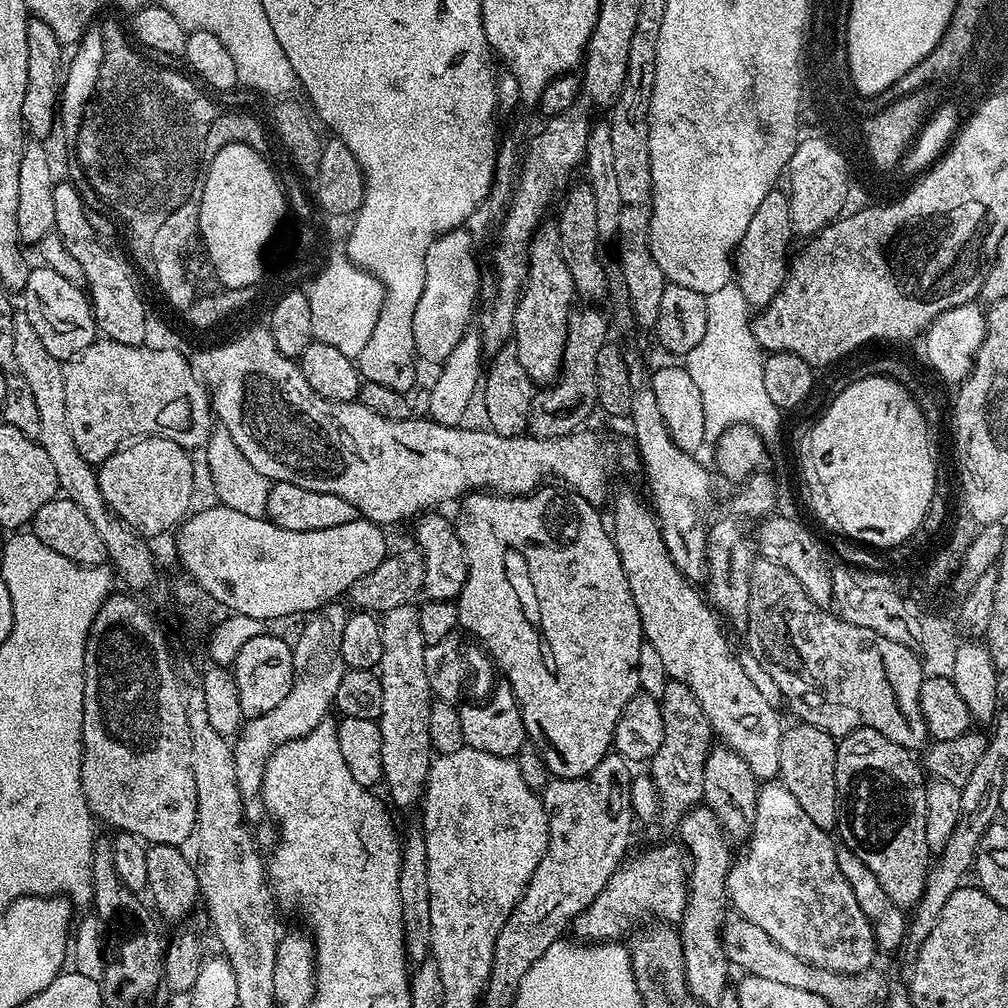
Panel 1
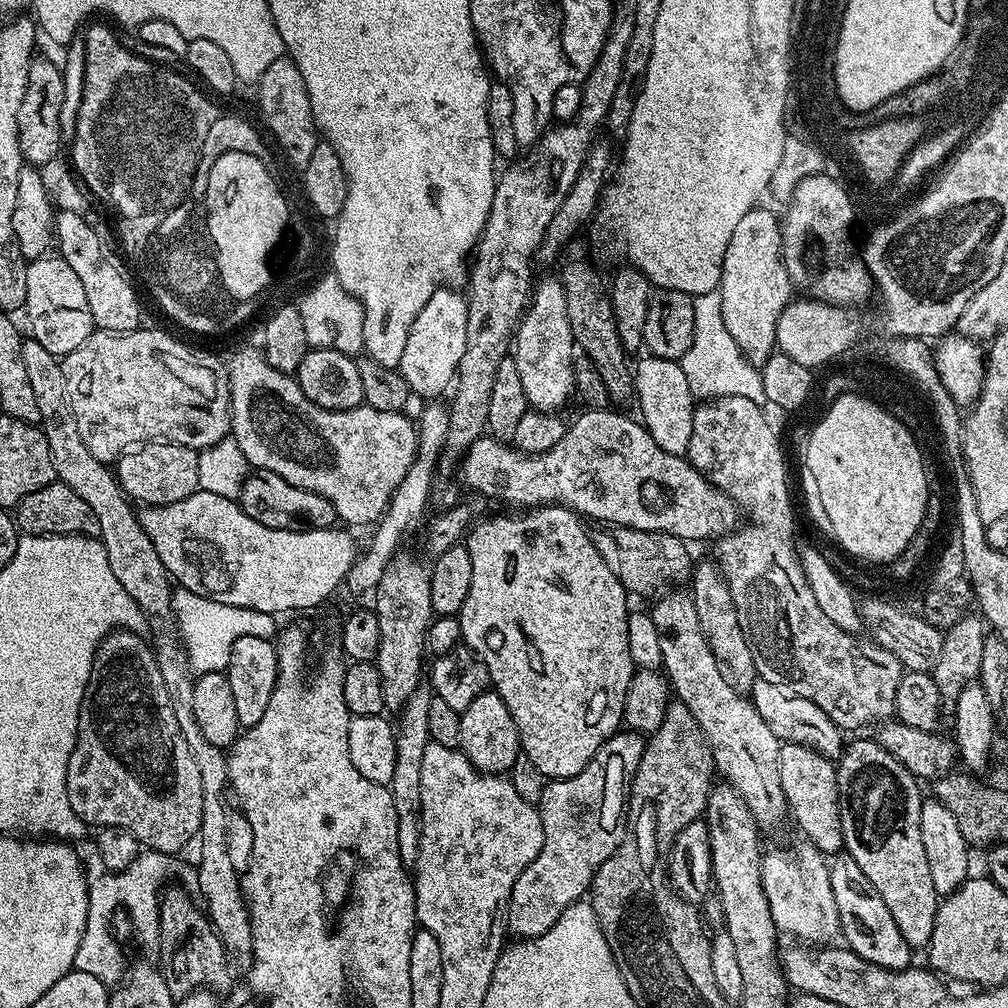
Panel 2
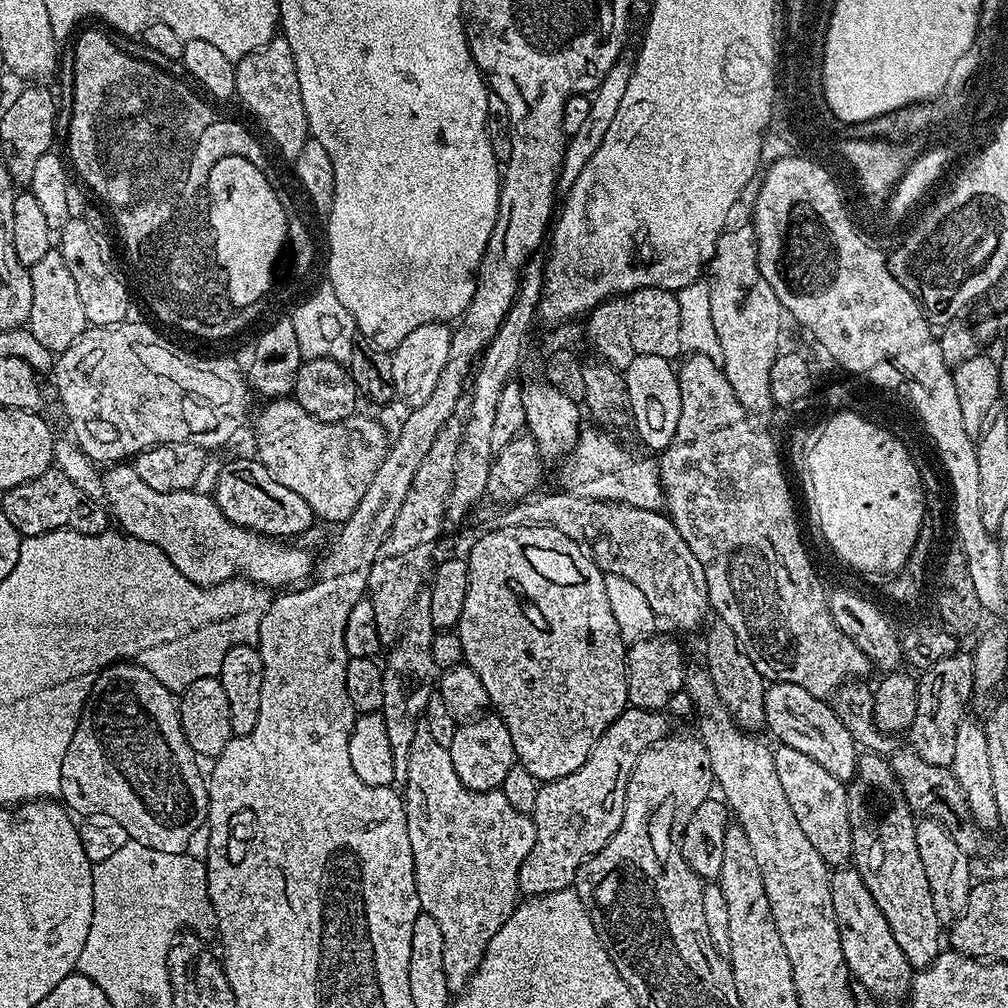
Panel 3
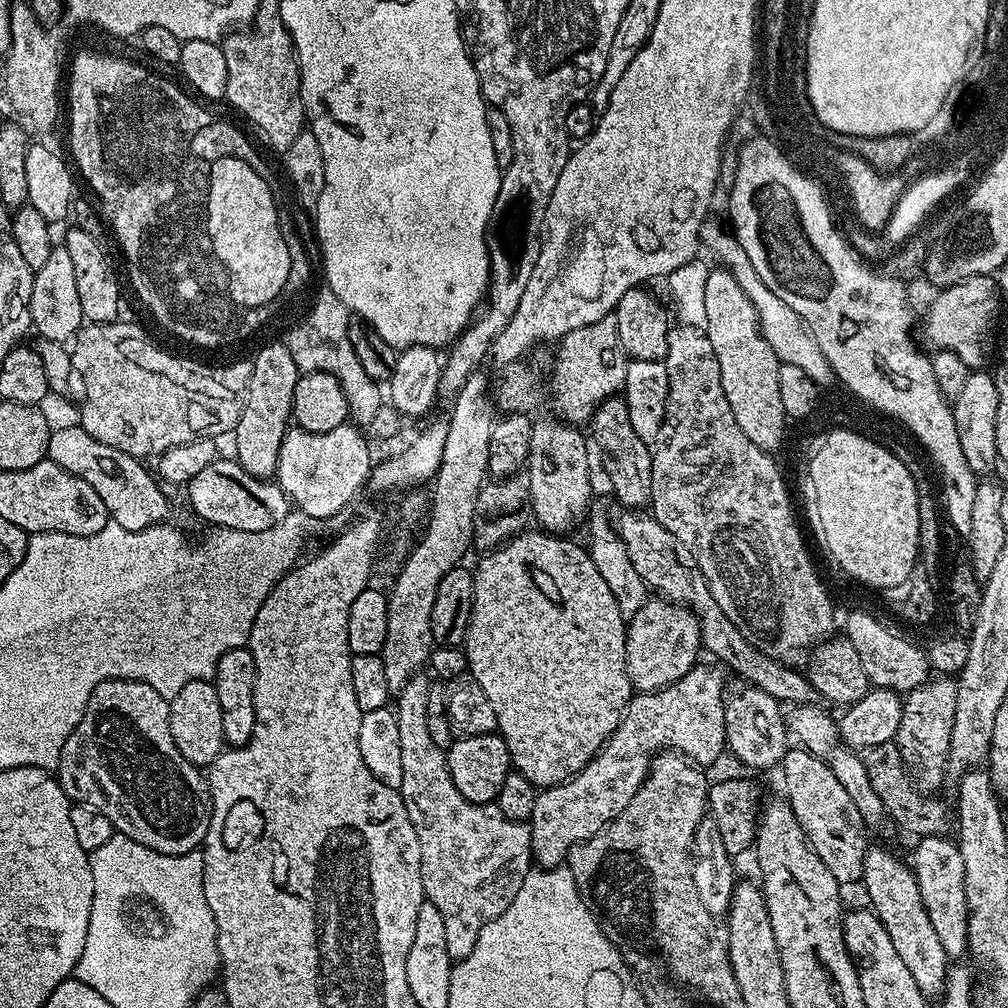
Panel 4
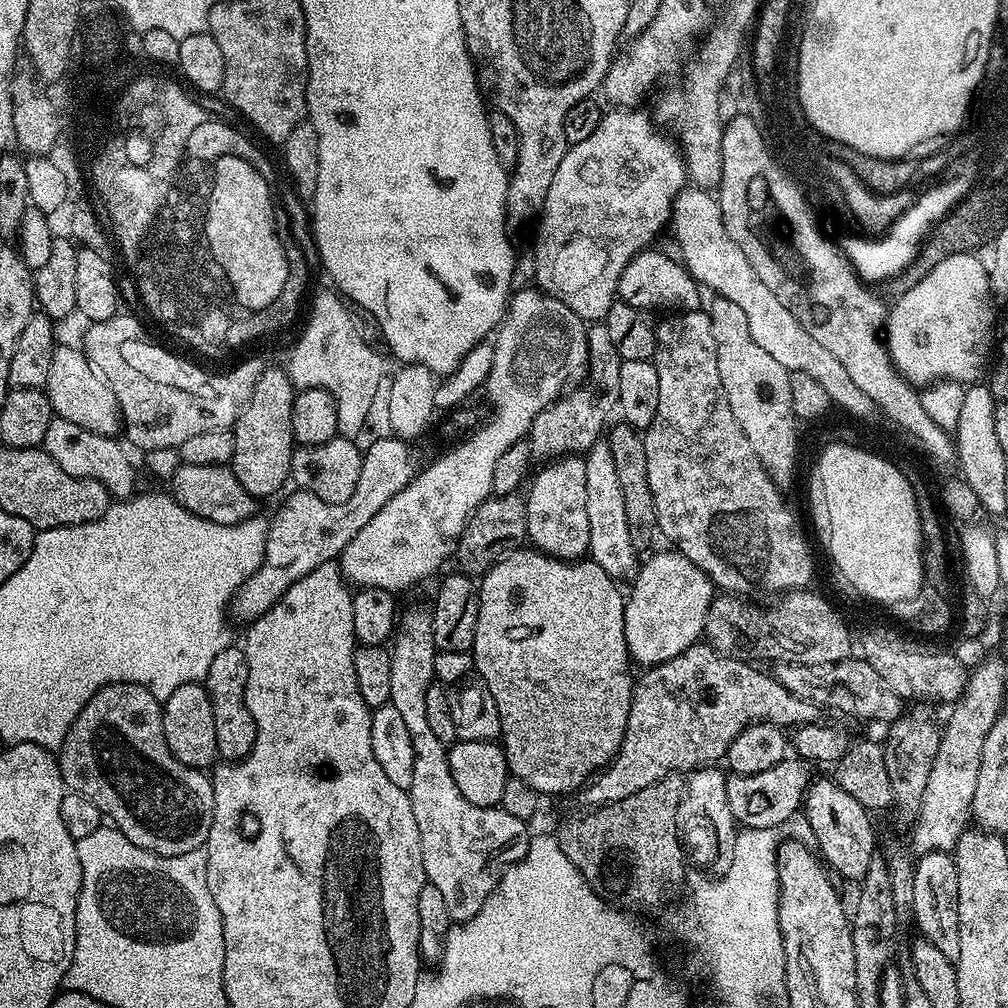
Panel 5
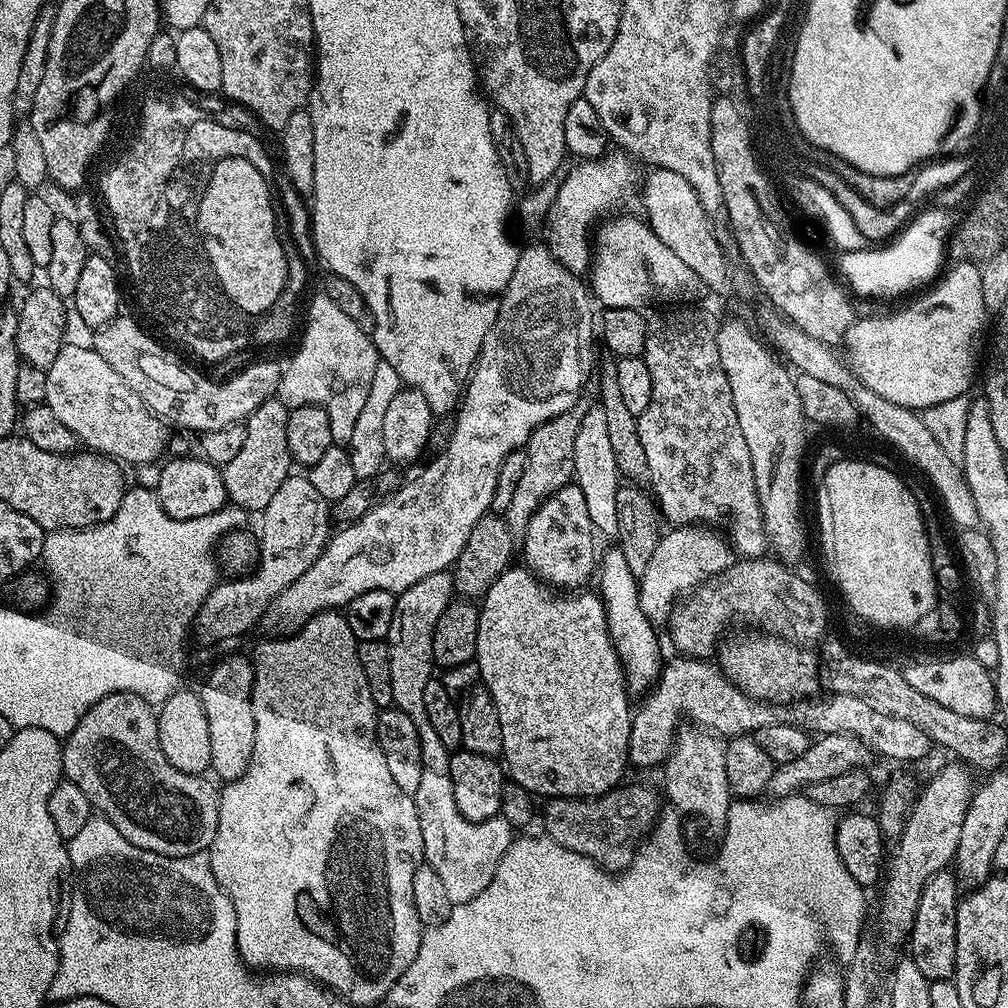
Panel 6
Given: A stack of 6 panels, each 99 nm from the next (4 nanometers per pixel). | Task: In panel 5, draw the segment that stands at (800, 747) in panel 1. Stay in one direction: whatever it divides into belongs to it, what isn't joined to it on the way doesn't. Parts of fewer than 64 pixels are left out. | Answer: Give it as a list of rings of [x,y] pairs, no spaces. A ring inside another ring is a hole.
[[[813,779],[808,785],[808,795],[804,797],[802,805],[802,816],[808,819],[808,824],[812,827],[812,836],[816,839],[815,847],[818,849],[819,855],[837,877],[845,876],[852,882],[858,882],[866,874],[866,870],[870,870],[870,862],[877,859],[876,852],[876,832],[872,829],[872,820],[869,809],[862,806],[862,802],[858,802],[850,794],[846,794],[846,790],[842,790],[842,786],[836,784],[835,779],[820,780]]]

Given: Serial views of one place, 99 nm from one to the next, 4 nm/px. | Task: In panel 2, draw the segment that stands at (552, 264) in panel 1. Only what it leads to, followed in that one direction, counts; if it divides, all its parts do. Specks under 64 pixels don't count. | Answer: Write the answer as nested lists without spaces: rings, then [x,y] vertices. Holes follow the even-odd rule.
[[[555,275],[544,276],[535,281],[534,287],[530,292],[530,299],[527,308],[524,310],[523,316],[520,318],[520,323],[516,326],[514,333],[514,347],[511,349],[510,355],[513,360],[516,361],[518,366],[518,374],[522,378],[522,390],[526,390],[526,398],[529,405],[537,412],[554,412],[559,413],[560,407],[567,402],[568,399],[573,399],[574,389],[576,386],[576,373],[574,371],[574,363],[572,364],[572,348],[574,352],[574,341],[572,338],[572,331],[570,330],[570,318],[566,318],[566,294],[564,293],[564,287],[561,286],[559,279]]]

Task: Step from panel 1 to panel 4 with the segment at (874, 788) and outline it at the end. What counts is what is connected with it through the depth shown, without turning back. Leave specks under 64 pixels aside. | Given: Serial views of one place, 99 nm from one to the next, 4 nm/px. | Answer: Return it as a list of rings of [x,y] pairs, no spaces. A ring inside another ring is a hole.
[[[872,846],[864,859],[863,884],[868,891],[867,903],[882,922],[882,926],[886,926],[890,942],[894,942],[894,951],[909,968],[918,990],[922,990],[922,994],[929,998],[939,998],[944,992],[950,958],[930,923],[930,914],[926,914],[922,890],[918,890],[915,872],[905,861],[903,864],[890,849]]]

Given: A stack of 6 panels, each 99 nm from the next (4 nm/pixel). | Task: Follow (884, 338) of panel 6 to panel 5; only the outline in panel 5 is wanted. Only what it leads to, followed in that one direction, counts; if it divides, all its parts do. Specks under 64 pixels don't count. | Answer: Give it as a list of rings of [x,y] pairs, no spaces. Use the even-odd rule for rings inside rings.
[[[971,251],[950,254],[934,266],[918,286],[896,298],[887,309],[886,347],[892,365],[913,386],[927,386],[938,380],[957,380],[965,386],[983,381],[994,356],[992,327],[996,324],[996,308],[992,303],[990,282],[979,255]]]

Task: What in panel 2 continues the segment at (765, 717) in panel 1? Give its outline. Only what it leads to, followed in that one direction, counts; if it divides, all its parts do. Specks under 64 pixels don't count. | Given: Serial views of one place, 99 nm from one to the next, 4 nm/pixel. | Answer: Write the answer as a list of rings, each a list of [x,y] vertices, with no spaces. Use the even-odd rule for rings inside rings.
[[[668,590],[663,593],[655,601],[657,602],[653,608],[650,608],[650,615],[654,622],[654,627],[658,632],[659,649],[661,651],[661,662],[662,662],[662,672],[666,677],[671,691],[674,693],[675,699],[679,703],[684,704],[690,710],[690,714],[694,714],[694,718],[698,718],[698,726],[702,726],[702,734],[708,739],[708,745],[712,751],[712,762],[717,773],[720,772],[725,781],[731,784],[732,787],[738,790],[738,794],[742,794],[742,802],[746,802],[746,806],[750,808],[750,814],[754,814],[756,819],[756,827],[761,830],[767,830],[767,828],[772,828],[775,824],[780,824],[783,820],[786,820],[788,816],[788,803],[786,802],[786,794],[782,794],[782,778],[778,775],[778,754],[780,753],[781,740],[774,736],[773,731],[770,727],[766,726],[766,721],[758,714],[758,710],[753,706],[751,699],[745,693],[738,692],[736,687],[729,682],[727,676],[724,674],[724,669],[721,668],[720,664],[714,658],[714,654],[710,650],[710,646],[706,642],[706,638],[702,634],[702,626],[698,622],[698,610],[694,610],[694,602],[692,601],[691,595],[687,591],[680,592],[684,590]]]

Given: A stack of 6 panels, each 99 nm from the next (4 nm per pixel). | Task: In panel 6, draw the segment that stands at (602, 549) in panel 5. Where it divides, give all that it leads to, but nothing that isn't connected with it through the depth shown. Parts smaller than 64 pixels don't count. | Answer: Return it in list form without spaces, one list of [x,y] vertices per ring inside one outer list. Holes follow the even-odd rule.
[[[594,404],[587,411],[584,410],[580,418],[578,435],[574,440],[574,466],[575,483],[578,484],[582,494],[585,495],[586,508],[589,511],[593,528],[601,535],[615,535],[617,530],[617,490],[620,485],[620,475],[617,470],[617,462],[614,457],[614,450],[611,449],[611,441],[607,431],[606,412],[599,404]]]

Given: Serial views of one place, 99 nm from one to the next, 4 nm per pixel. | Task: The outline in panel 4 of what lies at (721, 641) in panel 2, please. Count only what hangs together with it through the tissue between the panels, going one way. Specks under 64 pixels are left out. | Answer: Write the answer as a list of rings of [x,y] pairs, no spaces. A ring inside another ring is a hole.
[[[740,686],[737,692],[729,691],[724,702],[724,743],[748,768],[772,768],[783,761],[790,747],[790,731],[785,724],[785,709],[781,701],[774,699],[766,690],[755,686]]]

